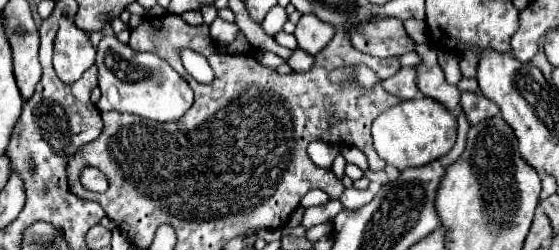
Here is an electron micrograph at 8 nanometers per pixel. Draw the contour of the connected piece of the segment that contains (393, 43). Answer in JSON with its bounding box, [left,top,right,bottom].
[347,17,415,59]

